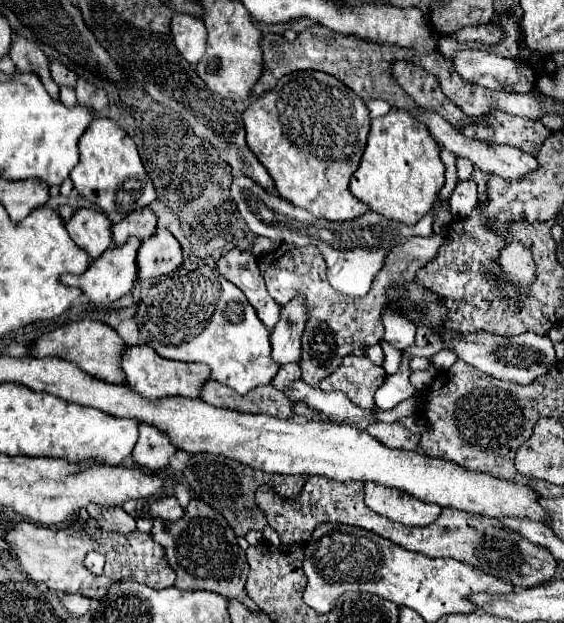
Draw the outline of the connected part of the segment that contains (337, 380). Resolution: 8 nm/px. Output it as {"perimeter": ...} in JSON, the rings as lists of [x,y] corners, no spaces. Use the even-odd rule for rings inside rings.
{"perimeter":[[[347,355],[341,361],[341,367],[321,379],[319,387],[323,391],[343,391],[353,403],[369,409],[373,407],[373,395],[383,383],[385,371],[379,365],[373,365],[367,357]]]}

